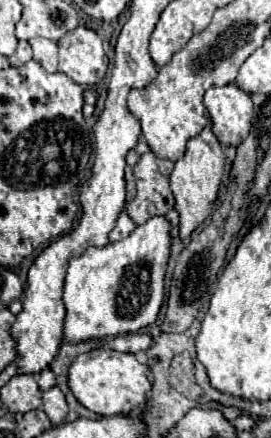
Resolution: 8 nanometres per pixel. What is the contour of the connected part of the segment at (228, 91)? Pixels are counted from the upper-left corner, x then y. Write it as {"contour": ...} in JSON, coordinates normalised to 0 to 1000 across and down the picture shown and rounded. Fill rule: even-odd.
{"contour":[[[871,192],[775,201],[753,219],[782,301],[819,333],[878,333],[930,292],[930,228]]]}

